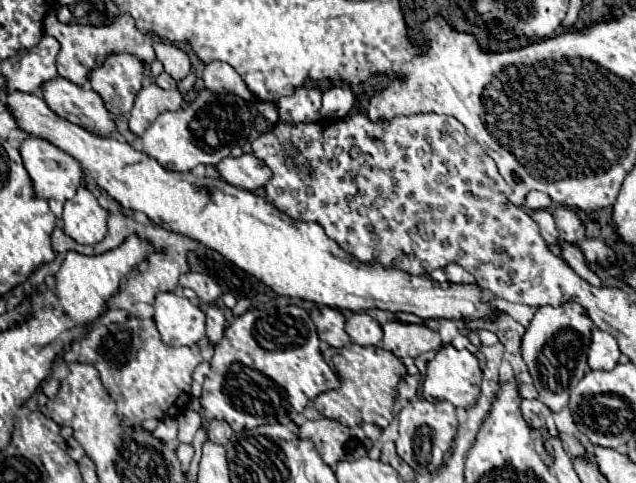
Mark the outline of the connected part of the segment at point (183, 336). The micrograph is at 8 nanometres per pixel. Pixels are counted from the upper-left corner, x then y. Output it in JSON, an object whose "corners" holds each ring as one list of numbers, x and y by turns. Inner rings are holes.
{"corners":[[158,294,154,302,154,322,168,346,194,346,204,338,204,312,190,304,186,296]]}

